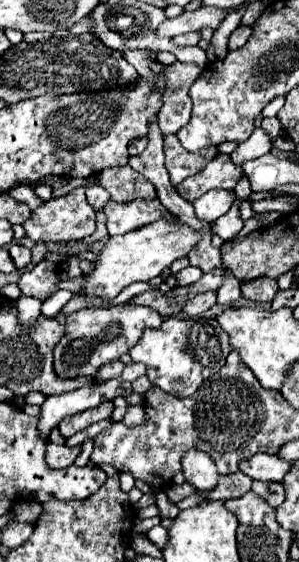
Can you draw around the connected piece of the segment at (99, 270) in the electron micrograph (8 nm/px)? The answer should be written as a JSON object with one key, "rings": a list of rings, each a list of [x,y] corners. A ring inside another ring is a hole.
{"rings":[[[157,221],[137,231],[119,237],[109,237],[107,245],[97,253],[93,271],[85,275],[83,293],[87,297],[101,297],[109,301],[135,281],[151,281],[159,277],[159,273],[163,273],[175,259],[187,257],[187,253],[197,245],[199,237],[201,235],[197,231],[193,231],[181,221]]]}

